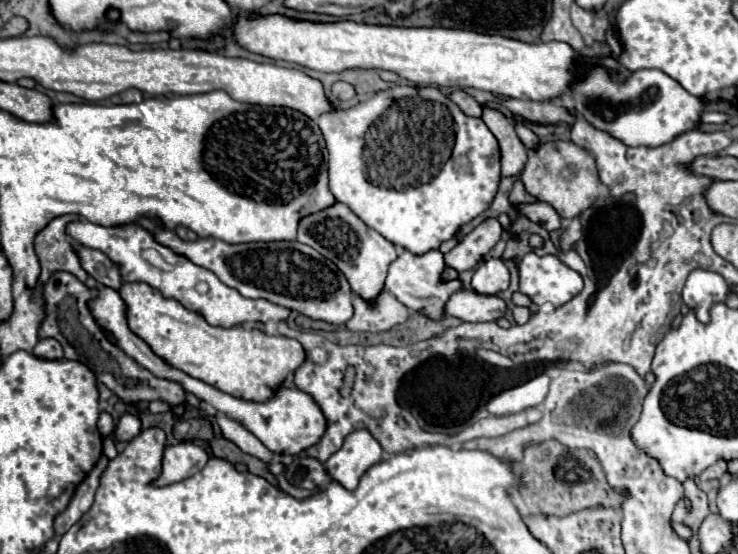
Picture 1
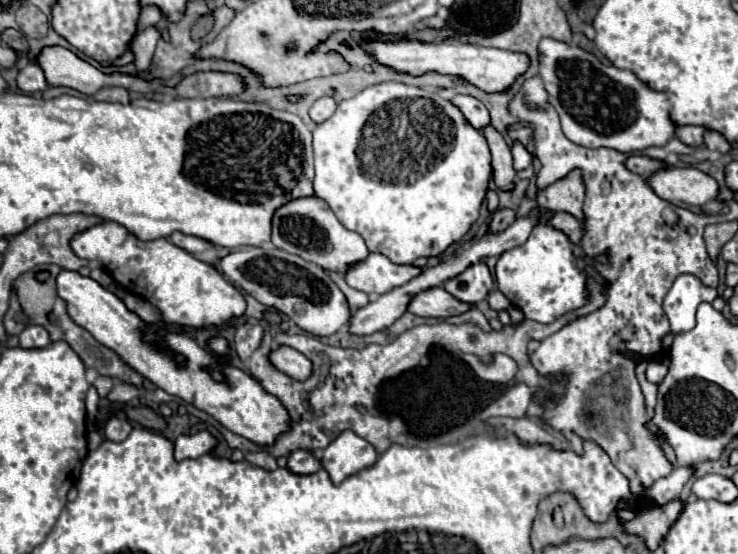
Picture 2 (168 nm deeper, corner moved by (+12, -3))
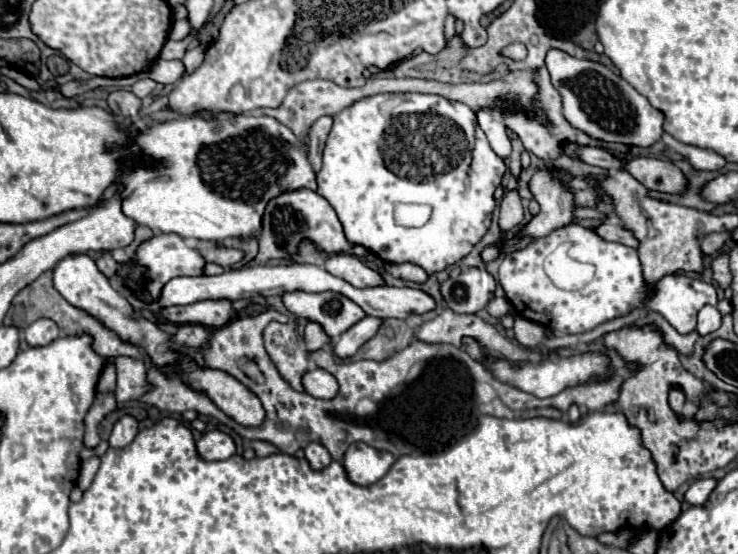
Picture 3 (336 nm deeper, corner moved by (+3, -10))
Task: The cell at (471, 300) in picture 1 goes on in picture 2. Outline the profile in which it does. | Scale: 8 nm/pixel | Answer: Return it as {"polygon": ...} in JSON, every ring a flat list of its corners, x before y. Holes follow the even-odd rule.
{"polygon":[[434,287,430,291,416,295,412,299,408,311,412,311,414,315,420,315,420,317,448,319,454,315,462,315,462,313,470,311,472,307,474,305,470,305,470,303,460,303,458,299,452,299,452,295,448,295,448,291,444,291,444,287]]}

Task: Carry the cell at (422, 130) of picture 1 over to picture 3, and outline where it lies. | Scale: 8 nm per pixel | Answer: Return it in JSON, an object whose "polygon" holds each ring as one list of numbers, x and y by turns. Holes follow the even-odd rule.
{"polygon":[[375,94,375,96,363,98,363,100,347,106,345,110,341,110,339,114,333,116,333,128,327,136,327,144,325,144,325,150,323,150,323,168,317,174,317,184,319,184,317,192,337,212,337,218,343,224,345,236,349,238,351,244,365,246,369,252,373,252,375,256,379,256,381,260,385,260,389,264,411,262,411,264,421,266,429,274,435,274,435,272,445,270,447,266,459,262,461,258,465,258,473,250,473,246,485,236,485,232,489,230,489,224,491,224,491,214,495,210,493,192,501,184,501,178,503,178,505,170,507,170,505,162,491,150,483,130,477,126,475,112,469,106,465,106,461,102,451,102,443,96,433,96,433,94],[395,204,425,204,425,206,431,206,433,208,433,218,425,228,397,228,395,220,393,220,393,206]]}

